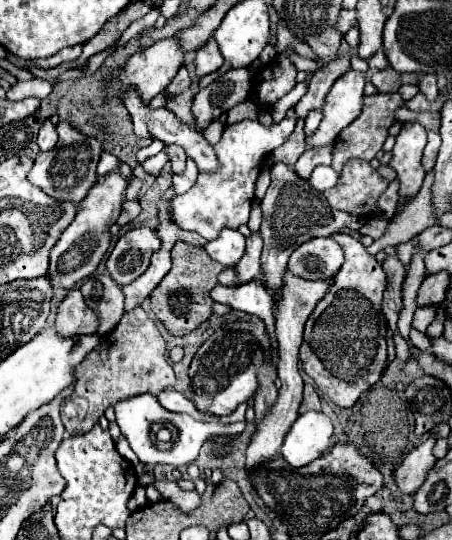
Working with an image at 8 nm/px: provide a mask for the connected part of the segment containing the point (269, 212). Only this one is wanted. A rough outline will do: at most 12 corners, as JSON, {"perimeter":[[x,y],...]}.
{"perimeter":[[275,163],[263,209],[263,281],[281,287],[289,253],[363,221],[335,211]]}

